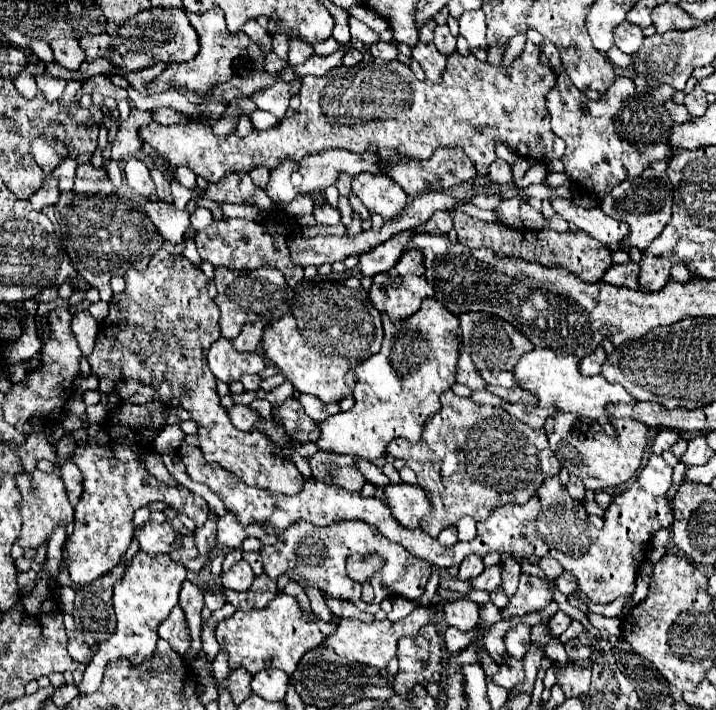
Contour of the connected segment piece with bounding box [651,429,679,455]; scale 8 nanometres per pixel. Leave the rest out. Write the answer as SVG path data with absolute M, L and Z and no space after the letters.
M663 429L663 431L659 431L659 433L657 433L657 437L653 439L651 449L653 449L653 453L661 455L663 451L671 449L671 445L673 445L677 439L679 439L679 435L677 435L677 433L665 433L665 429Z

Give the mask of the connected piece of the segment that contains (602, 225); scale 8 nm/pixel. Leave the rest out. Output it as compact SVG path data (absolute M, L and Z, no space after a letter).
M553 199L551 201L555 211L567 219L569 223L575 223L581 231L587 231L593 239L597 239L603 245L621 243L629 235L629 227L623 221L611 219L601 207L579 207L569 199Z

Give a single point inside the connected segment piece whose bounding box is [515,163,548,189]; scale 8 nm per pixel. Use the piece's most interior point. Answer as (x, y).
(537, 174)

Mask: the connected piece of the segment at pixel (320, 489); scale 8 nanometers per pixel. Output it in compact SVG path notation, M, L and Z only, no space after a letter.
M183 443L177 449L177 457L185 463L187 467L187 475L197 481L197 483L205 483L227 507L229 513L233 513L241 525L251 525L251 523L261 523L263 531L267 535L273 533L281 533L285 531L289 525L297 523L297 521L309 521L317 527L325 527L331 523L337 523L341 519L363 519L371 525L375 525L387 539L401 543L411 555L429 561L431 565L437 567L451 567L451 565L461 565L461 561L467 557L465 553L465 543L457 543L453 549L443 547L437 539L429 537L427 533L423 533L419 527L415 531L401 527L395 517L391 515L391 511L375 497L359 497L357 493L351 491L343 491L341 487L331 487L327 483L321 483L317 479L303 479L303 489L295 495L277 495L273 491L261 489L261 487L249 487L247 483L239 481L237 475L231 475L229 471L225 471L223 467L219 467L217 463L207 463L199 451L199 447L191 447L187 443Z

